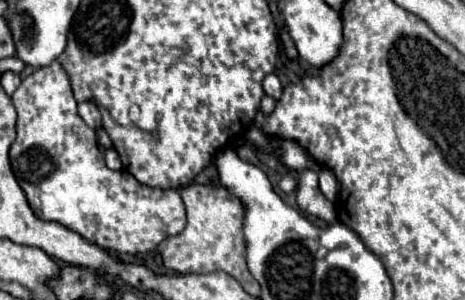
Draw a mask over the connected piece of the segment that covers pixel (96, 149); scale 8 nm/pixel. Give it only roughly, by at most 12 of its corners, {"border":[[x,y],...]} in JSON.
{"border":[[57,60],[11,100],[41,220],[117,254],[185,228],[177,190],[109,170]]}

